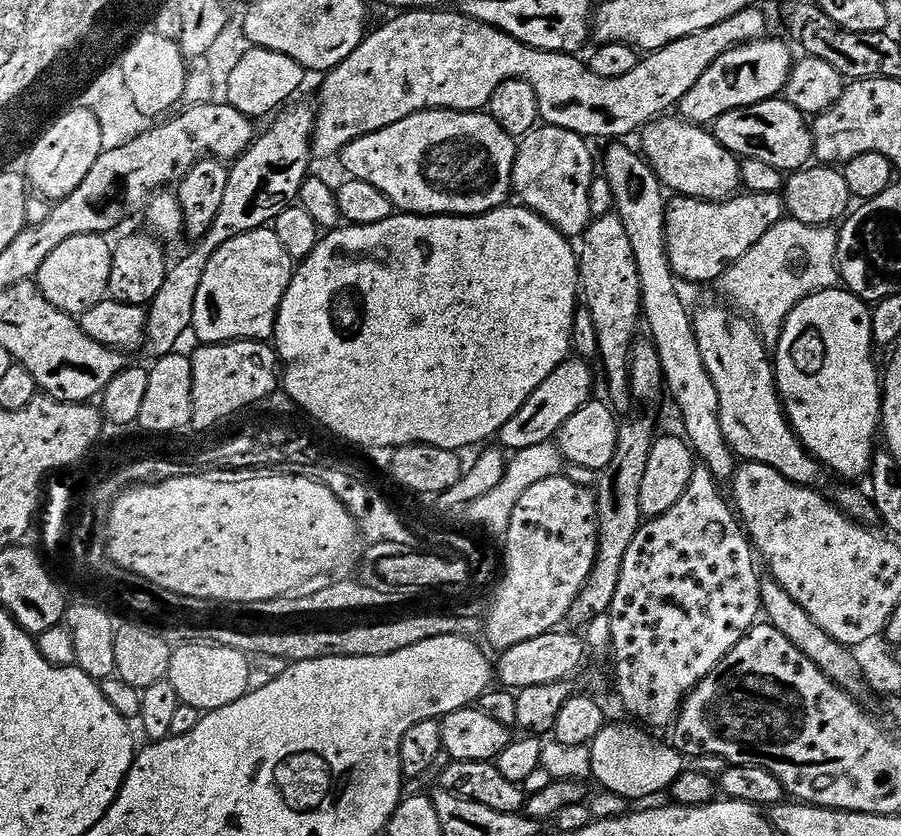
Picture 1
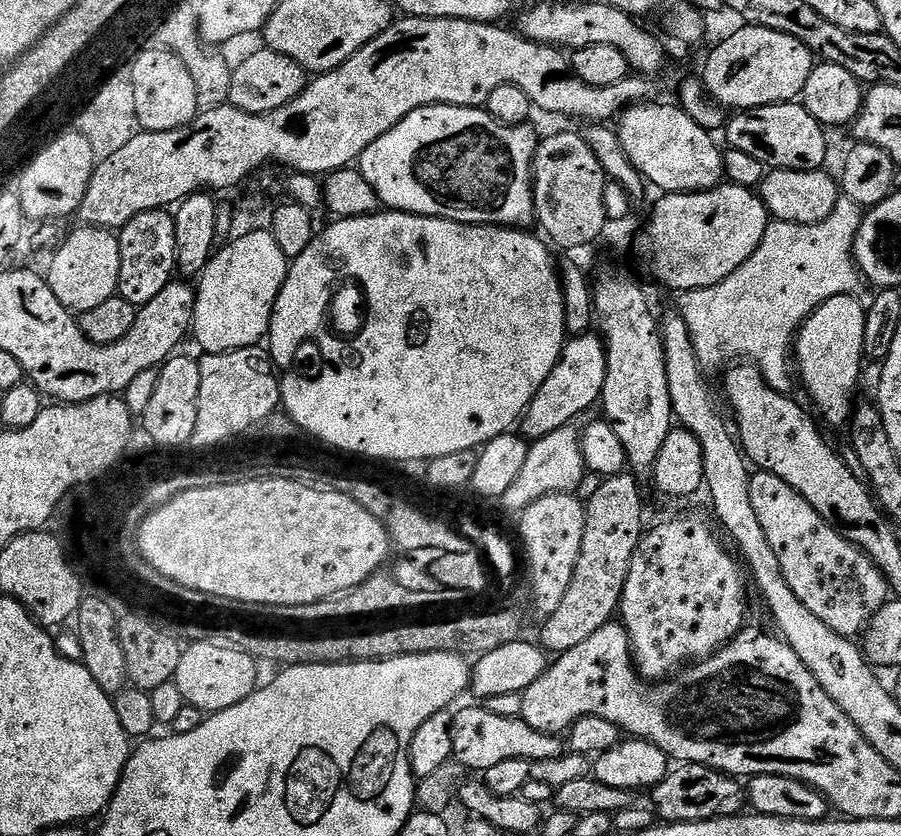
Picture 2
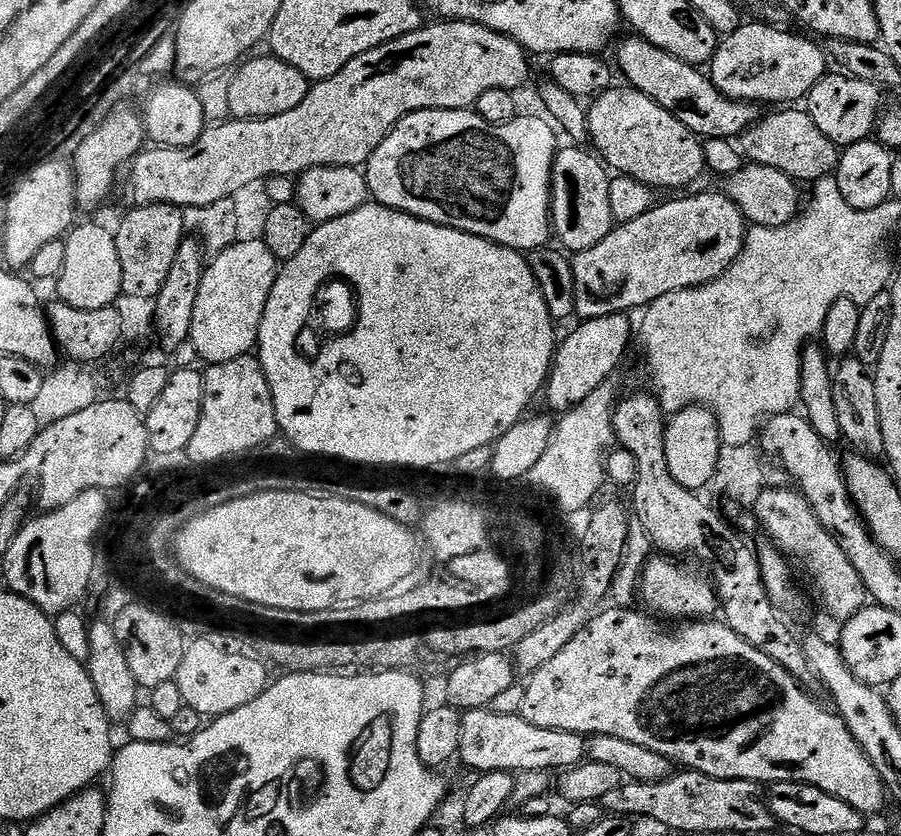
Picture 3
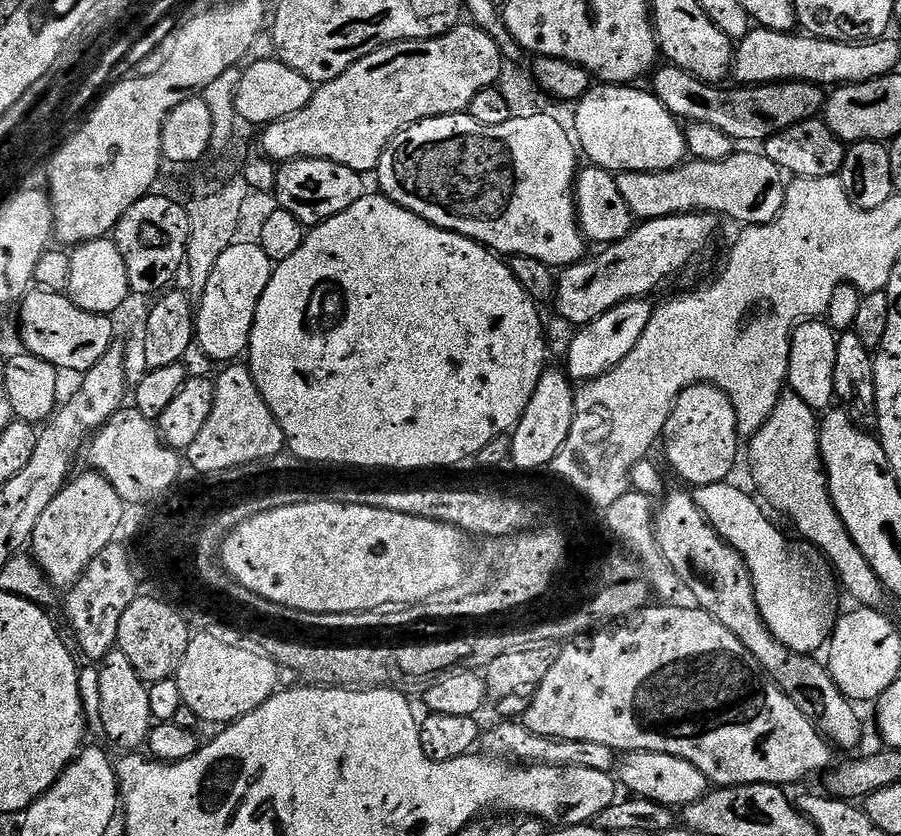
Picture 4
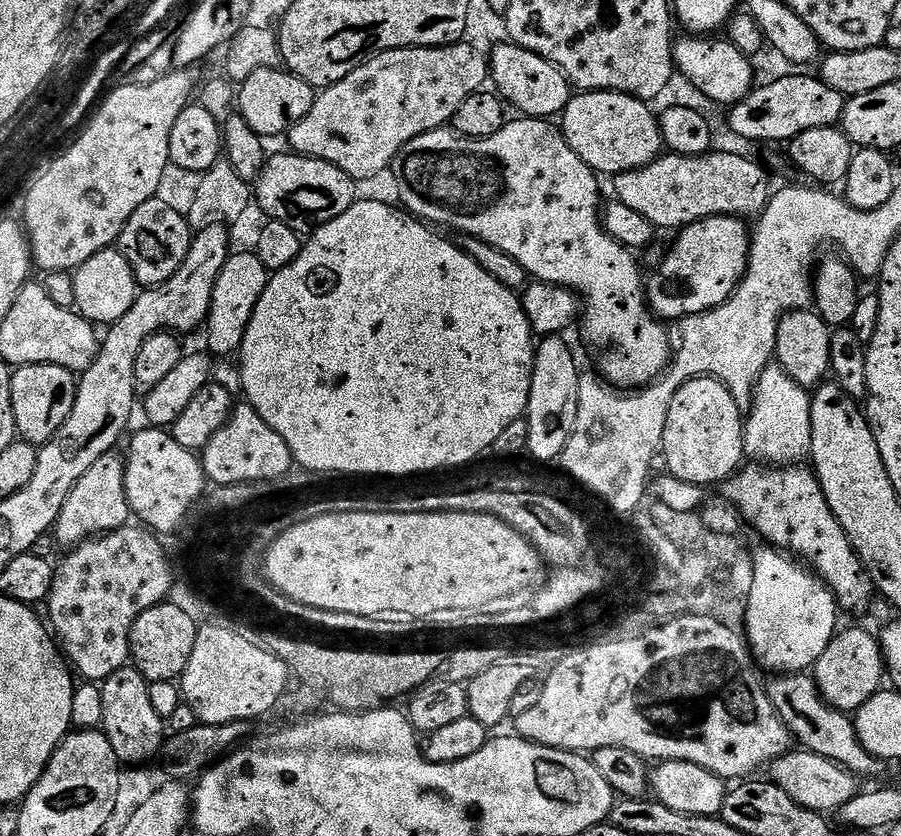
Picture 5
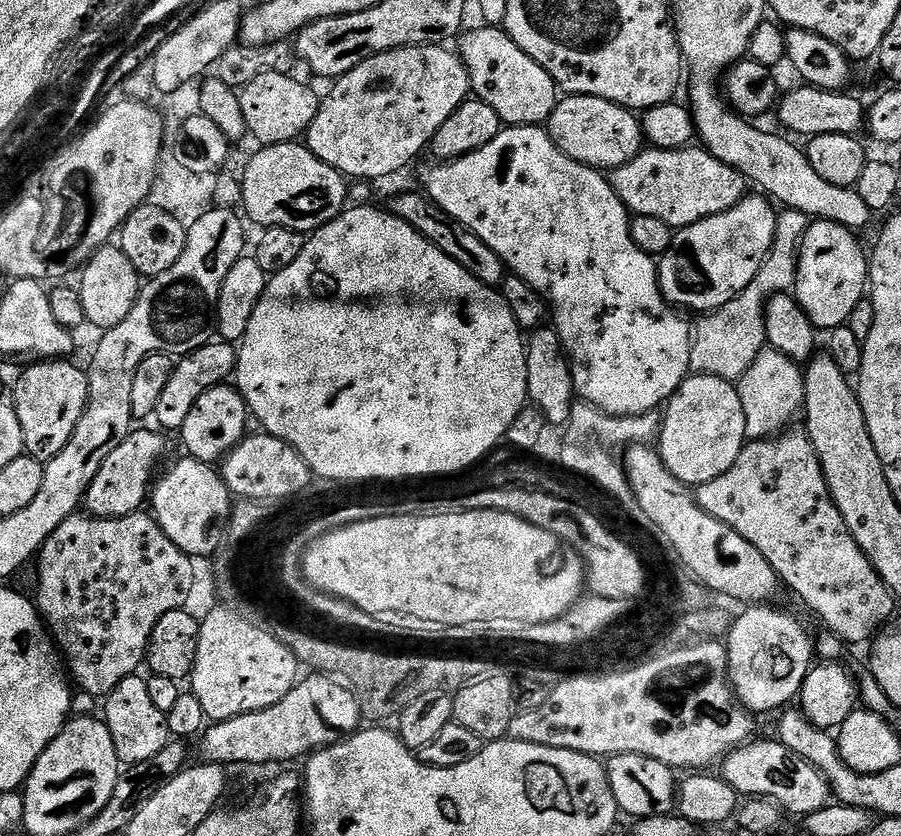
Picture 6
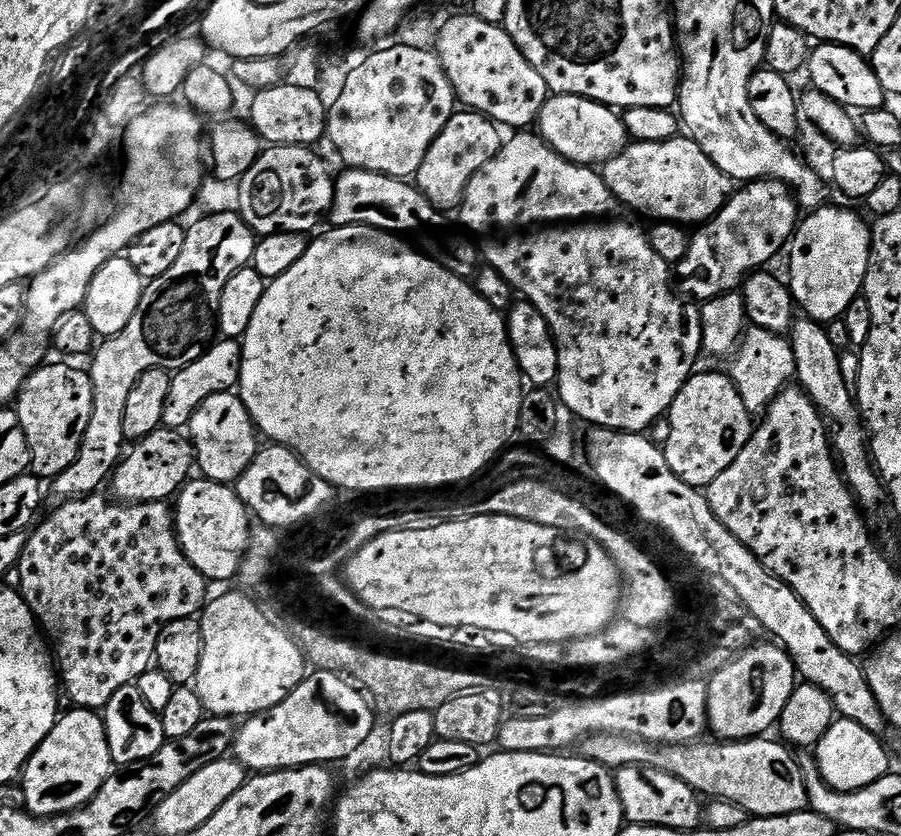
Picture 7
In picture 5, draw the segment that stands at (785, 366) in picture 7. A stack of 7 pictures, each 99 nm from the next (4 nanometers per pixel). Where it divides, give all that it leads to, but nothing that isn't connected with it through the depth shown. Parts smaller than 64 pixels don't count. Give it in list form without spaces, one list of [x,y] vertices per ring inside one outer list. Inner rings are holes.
[[[773,362],[756,383],[752,406],[744,422],[744,455],[764,466],[796,466],[809,459],[812,451],[812,398],[809,389],[798,386],[786,370]]]

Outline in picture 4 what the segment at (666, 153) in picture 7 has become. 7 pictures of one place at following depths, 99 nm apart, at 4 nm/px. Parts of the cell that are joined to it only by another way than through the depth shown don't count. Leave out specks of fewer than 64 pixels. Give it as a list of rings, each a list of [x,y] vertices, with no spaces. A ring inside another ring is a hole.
[[[733,158],[730,160],[723,160],[722,162],[702,162],[701,160],[689,159],[687,162],[679,164],[676,168],[671,168],[665,172],[622,172],[616,176],[616,181],[618,182],[618,190],[621,192],[626,206],[630,206],[632,215],[637,221],[657,220],[658,218],[666,218],[667,216],[684,216],[688,212],[710,212],[717,218],[723,218],[723,216],[725,216],[728,220],[737,220],[737,225],[740,226],[747,226],[749,224],[769,224],[770,222],[774,222],[774,218],[778,218],[778,214],[782,210],[784,189],[786,187],[786,180],[780,169],[774,166],[774,162],[770,162],[763,158],[757,158],[757,160],[739,160],[739,158]]]

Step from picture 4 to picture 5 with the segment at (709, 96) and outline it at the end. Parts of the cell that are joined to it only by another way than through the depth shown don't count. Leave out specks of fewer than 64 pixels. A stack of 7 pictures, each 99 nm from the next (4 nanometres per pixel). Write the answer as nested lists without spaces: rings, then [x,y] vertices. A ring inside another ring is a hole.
[[[819,75],[780,76],[769,84],[753,87],[742,102],[731,105],[728,124],[744,140],[781,140],[787,142],[806,130],[834,128],[843,121],[846,97],[826,86]]]

